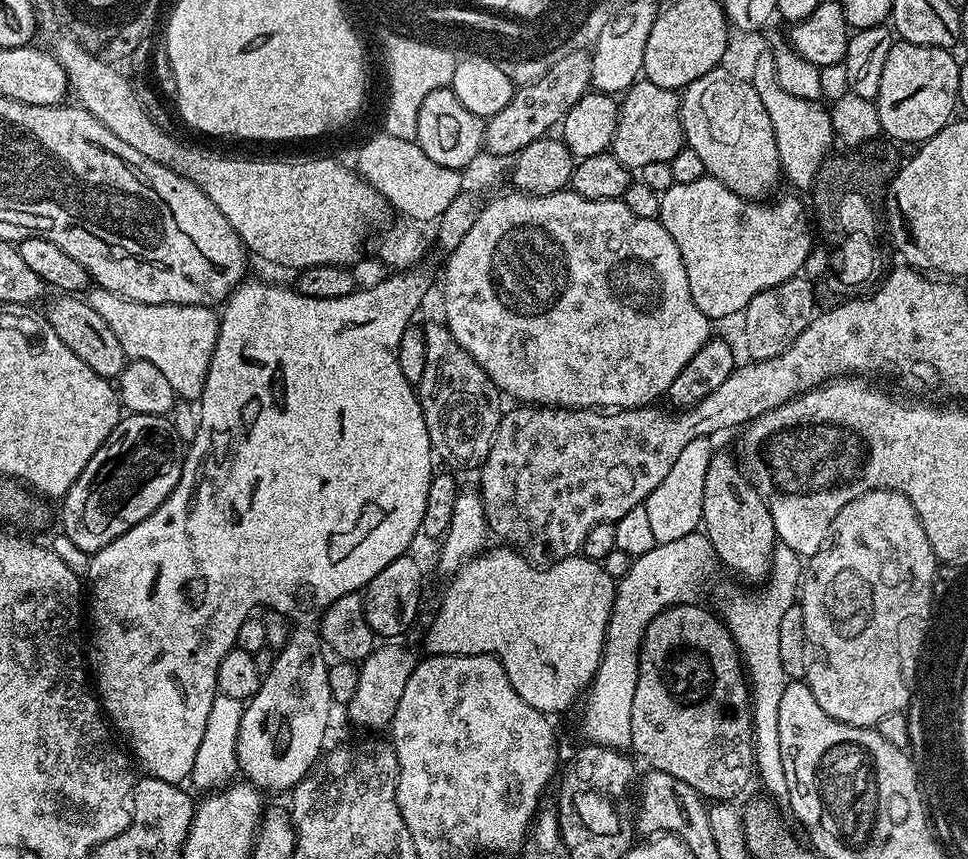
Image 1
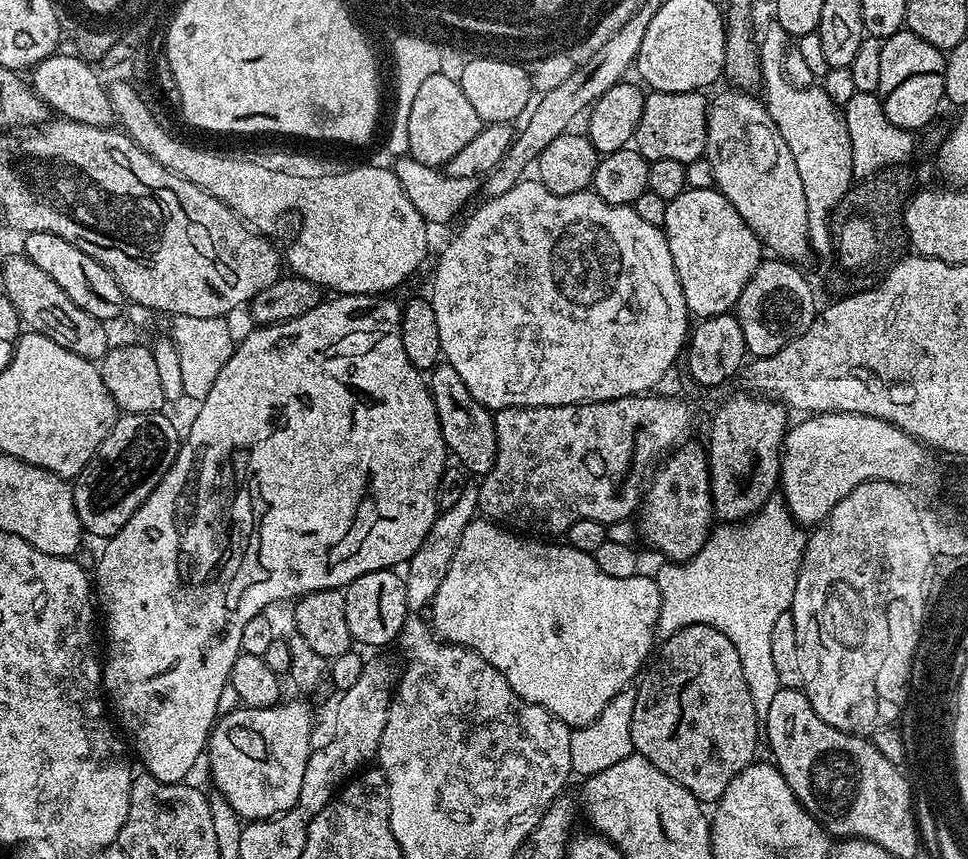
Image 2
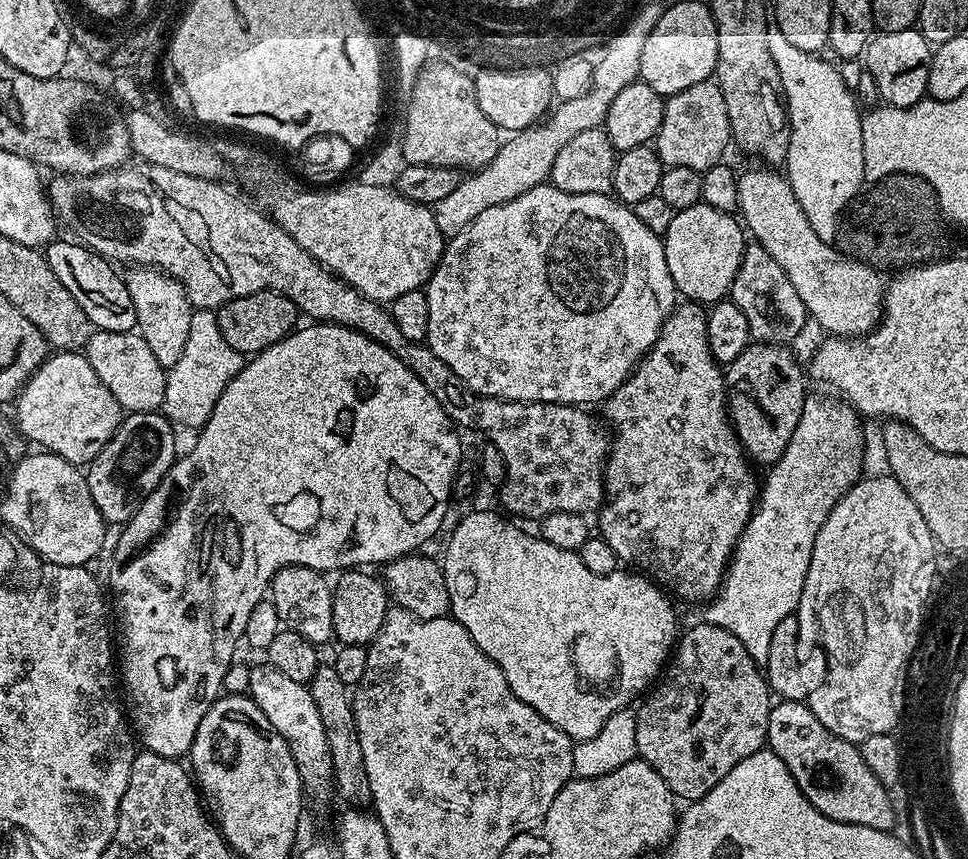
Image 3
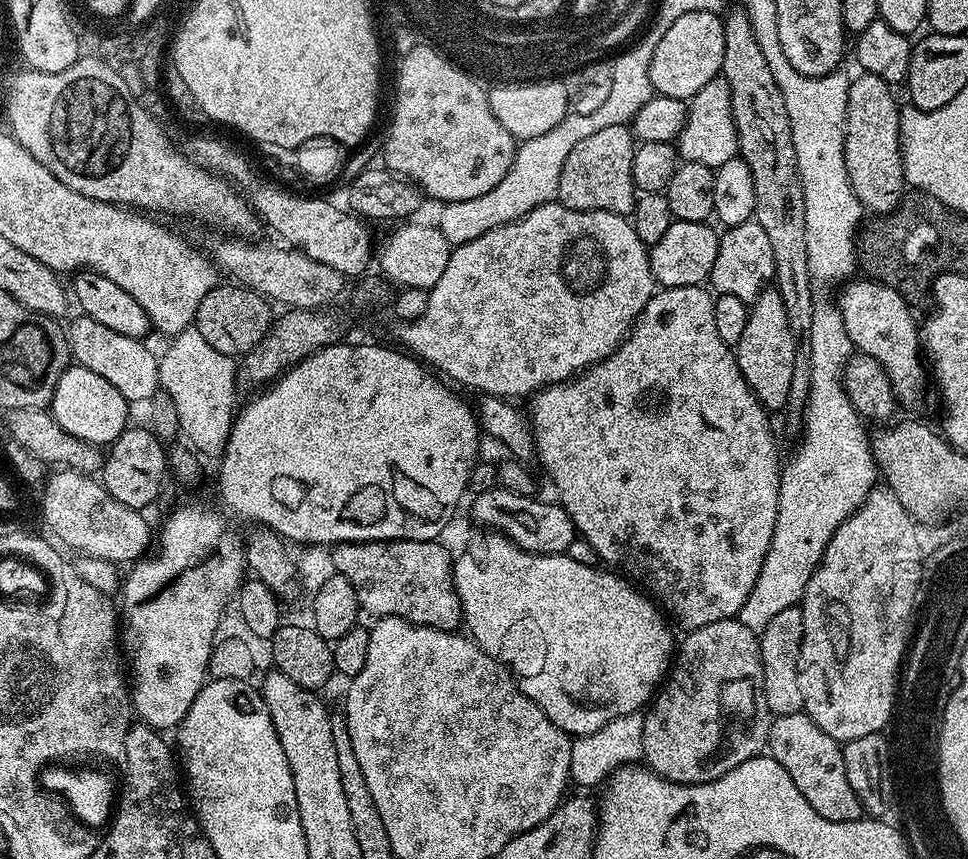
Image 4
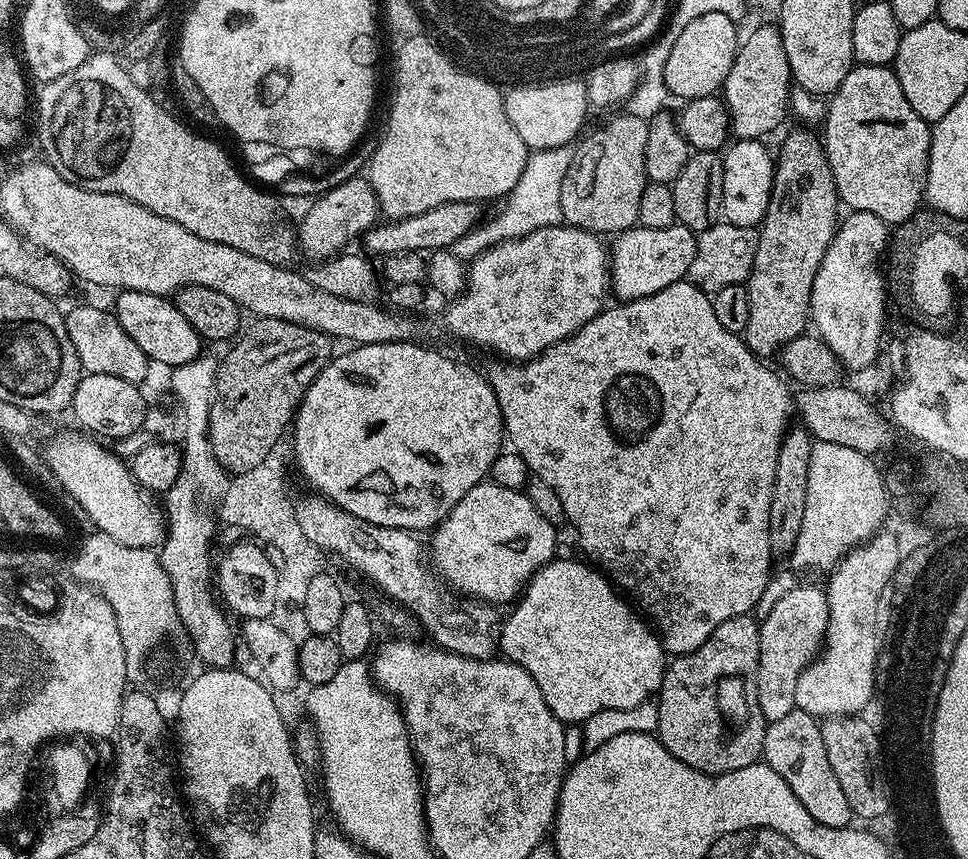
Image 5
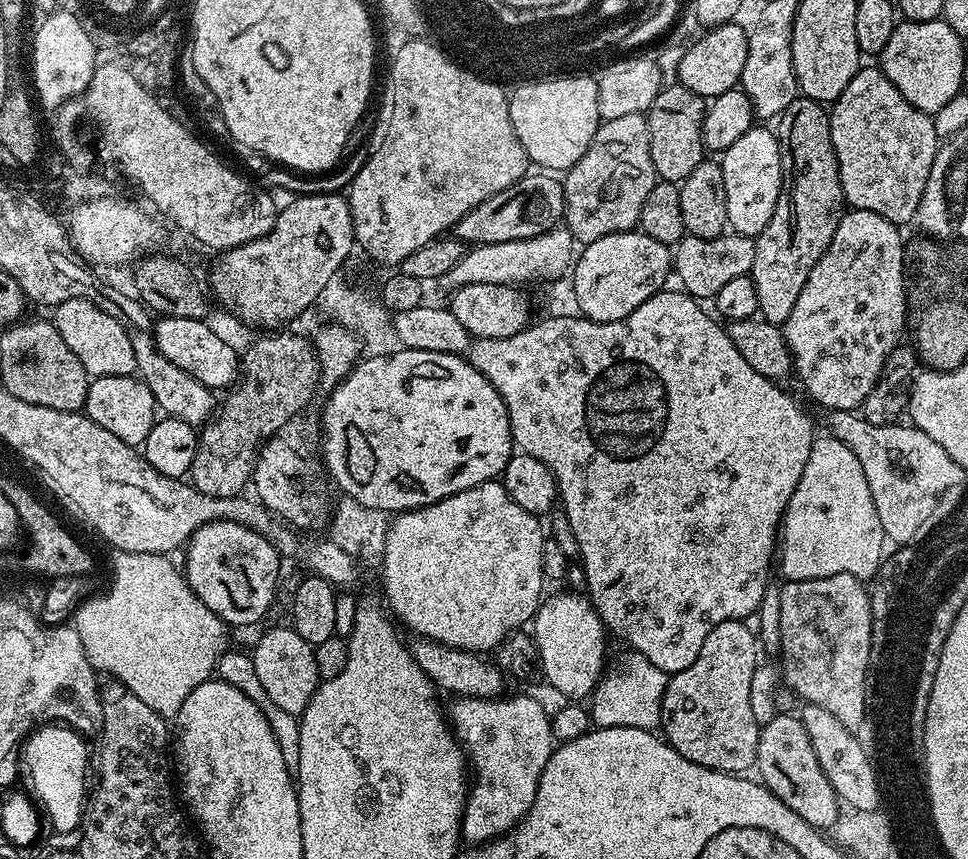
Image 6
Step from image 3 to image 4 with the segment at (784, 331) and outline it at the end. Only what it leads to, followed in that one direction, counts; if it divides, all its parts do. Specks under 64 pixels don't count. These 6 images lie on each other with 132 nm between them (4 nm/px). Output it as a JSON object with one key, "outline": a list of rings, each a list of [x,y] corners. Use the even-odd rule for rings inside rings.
{"outline":[[[755,218],[733,228],[725,227],[723,231],[719,233],[718,258],[712,267],[711,291],[722,296],[734,294],[734,298],[742,298],[744,304],[751,306],[769,287],[776,274],[774,249],[770,246],[769,235]]]}

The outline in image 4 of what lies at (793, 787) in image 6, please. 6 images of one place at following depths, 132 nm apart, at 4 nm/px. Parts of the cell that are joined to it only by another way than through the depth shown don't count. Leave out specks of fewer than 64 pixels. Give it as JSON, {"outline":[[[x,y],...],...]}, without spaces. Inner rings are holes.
{"outline":[[[803,711],[775,717],[768,731],[766,748],[780,763],[782,770],[794,778],[794,786],[802,790],[802,798],[806,798],[806,802],[814,806],[822,818],[834,822],[861,819],[860,800],[850,786],[850,778],[846,778],[841,741],[830,738],[830,734],[826,734],[826,730],[819,728]]]}

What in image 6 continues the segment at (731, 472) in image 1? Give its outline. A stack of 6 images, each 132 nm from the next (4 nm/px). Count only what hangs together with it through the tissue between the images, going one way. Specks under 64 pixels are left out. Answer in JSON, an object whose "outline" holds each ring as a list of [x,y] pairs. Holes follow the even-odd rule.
{"outline":[[[797,98],[790,102],[790,106],[786,106],[774,128],[780,142],[782,186],[778,202],[774,206],[774,214],[770,222],[766,222],[766,230],[754,237],[754,266],[750,275],[754,290],[758,290],[759,315],[777,326],[783,325],[784,320],[790,318],[790,310],[794,310],[794,302],[798,302],[798,294],[802,294],[802,286],[806,286],[810,270],[814,270],[818,258],[822,258],[822,254],[830,246],[834,230],[838,230],[838,222],[842,222],[846,211],[838,158],[834,154],[834,142],[830,138],[829,115],[829,109],[821,101]]]}

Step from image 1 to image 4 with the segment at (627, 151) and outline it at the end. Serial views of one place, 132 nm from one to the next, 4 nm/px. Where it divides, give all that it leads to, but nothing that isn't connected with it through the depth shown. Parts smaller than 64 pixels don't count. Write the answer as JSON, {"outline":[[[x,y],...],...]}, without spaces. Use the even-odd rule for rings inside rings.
{"outline":[[[722,75],[715,76],[698,94],[687,101],[688,117],[678,137],[678,156],[681,161],[702,162],[713,170],[737,159],[740,151],[735,118],[732,117],[731,90]]]}

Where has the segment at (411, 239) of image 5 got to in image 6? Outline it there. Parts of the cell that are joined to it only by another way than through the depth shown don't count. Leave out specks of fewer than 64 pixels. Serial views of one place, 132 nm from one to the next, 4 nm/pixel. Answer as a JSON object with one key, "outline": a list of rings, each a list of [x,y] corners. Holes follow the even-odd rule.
{"outline":[[[547,171],[534,172],[524,175],[521,180],[514,182],[514,186],[506,186],[506,190],[486,198],[486,202],[471,208],[456,223],[454,236],[465,245],[475,246],[534,238],[557,227],[564,214],[564,185]]]}

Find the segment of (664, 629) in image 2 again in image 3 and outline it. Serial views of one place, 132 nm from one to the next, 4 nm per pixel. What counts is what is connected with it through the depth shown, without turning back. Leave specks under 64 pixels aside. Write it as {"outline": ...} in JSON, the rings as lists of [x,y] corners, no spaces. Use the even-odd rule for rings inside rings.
{"outline":[[[809,395],[805,399],[802,406],[802,418],[798,418],[798,426],[794,426],[794,438],[790,438],[782,458],[778,458],[778,462],[767,469],[768,477],[765,480],[763,477],[762,487],[758,492],[758,506],[752,509],[752,517],[746,522],[746,526],[736,543],[736,549],[732,551],[728,570],[724,574],[724,580],[720,583],[720,591],[702,608],[704,611],[703,623],[713,624],[722,630],[730,630],[730,634],[734,634],[734,638],[738,638],[738,642],[742,642],[742,646],[746,646],[746,654],[750,654],[750,658],[754,658],[754,662],[761,666],[767,665],[770,654],[770,637],[778,627],[778,622],[782,622],[782,618],[793,615],[799,605],[799,599],[802,597],[802,586],[806,582],[806,570],[810,570],[810,554],[814,550],[814,538],[818,538],[818,530],[822,530],[822,522],[826,522],[830,510],[837,504],[840,497],[862,476],[862,472],[860,472],[860,455],[864,452],[864,432],[860,429],[862,417],[851,404],[846,404],[843,400],[833,398],[831,395],[828,396]]]}

